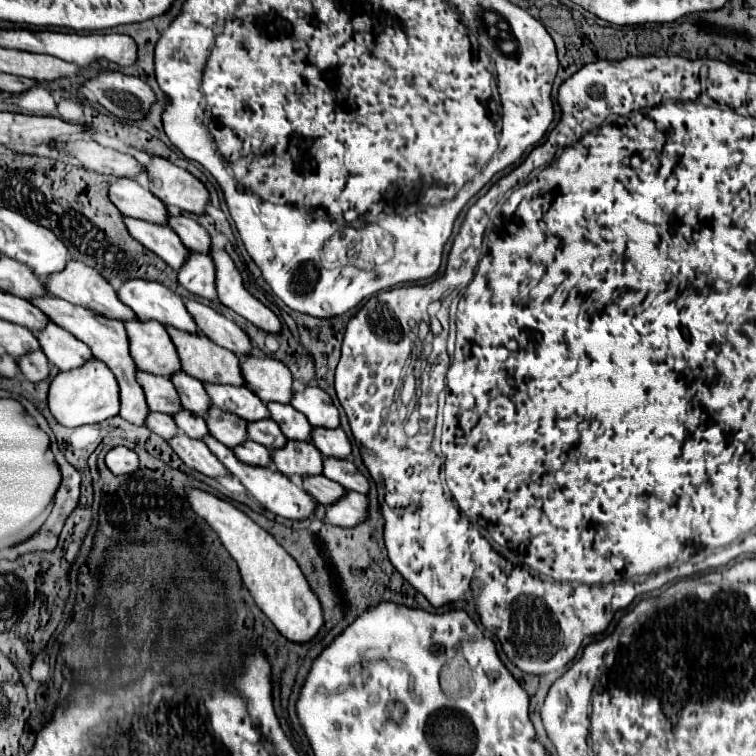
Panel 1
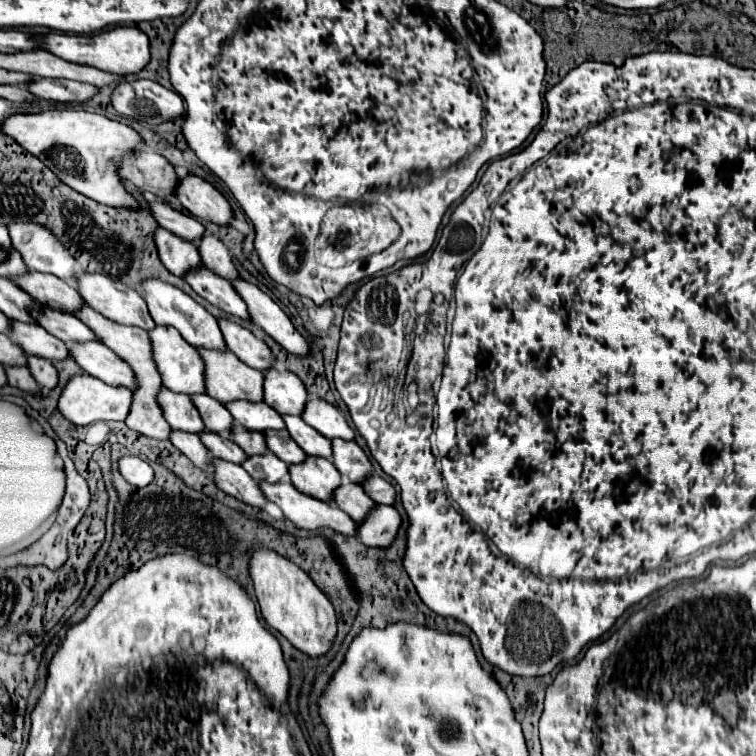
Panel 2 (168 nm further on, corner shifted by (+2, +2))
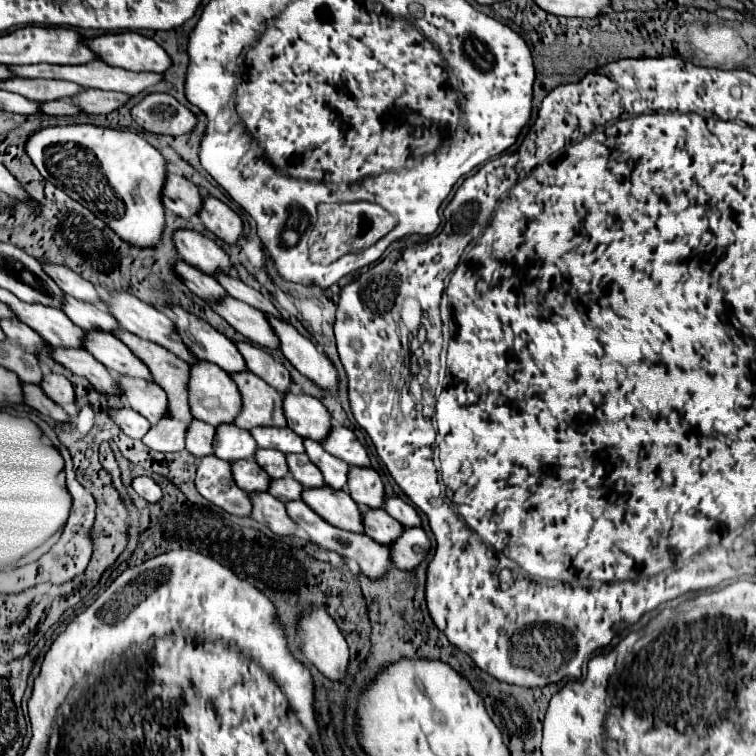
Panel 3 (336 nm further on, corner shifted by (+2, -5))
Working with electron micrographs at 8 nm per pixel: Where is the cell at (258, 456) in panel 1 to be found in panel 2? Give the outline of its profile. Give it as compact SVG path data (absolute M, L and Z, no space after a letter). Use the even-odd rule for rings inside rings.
M273 453L269 455L253 455L243 463L243 469L257 481L267 481L267 483L279 483L287 479L289 475L289 465L277 459Z

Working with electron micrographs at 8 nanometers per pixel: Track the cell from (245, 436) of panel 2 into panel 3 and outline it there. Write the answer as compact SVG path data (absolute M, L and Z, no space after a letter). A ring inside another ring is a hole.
M259 448L255 452L255 462L271 476L271 478L283 478L289 474L287 470L287 462L285 462L285 454L281 454L279 450L263 450Z

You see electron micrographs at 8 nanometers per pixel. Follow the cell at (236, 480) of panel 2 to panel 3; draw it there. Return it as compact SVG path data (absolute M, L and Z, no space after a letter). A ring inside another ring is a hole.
M249 492L251 500L251 518L269 526L275 534L289 534L295 530L293 520L287 516L285 506L267 492Z

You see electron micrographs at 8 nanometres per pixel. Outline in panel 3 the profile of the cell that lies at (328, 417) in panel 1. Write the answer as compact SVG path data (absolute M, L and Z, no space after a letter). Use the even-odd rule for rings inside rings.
M331 426L329 434L321 440L321 446L329 454L345 460L349 466L369 466L365 448L357 440L357 436L345 426Z

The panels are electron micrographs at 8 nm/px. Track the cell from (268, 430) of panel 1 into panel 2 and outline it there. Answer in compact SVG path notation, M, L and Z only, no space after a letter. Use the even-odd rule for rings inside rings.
M267 431L265 437L269 449L287 465L297 465L307 459L307 455L301 451L301 447L293 441L293 437L287 431Z

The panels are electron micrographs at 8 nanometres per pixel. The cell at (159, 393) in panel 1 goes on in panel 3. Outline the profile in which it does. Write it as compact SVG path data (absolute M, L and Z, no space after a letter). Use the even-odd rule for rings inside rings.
M193 418L187 428L187 434L185 434L185 448L197 458L201 458L205 454L213 454L213 446L211 446L213 434L215 434L213 426L209 426L203 420Z

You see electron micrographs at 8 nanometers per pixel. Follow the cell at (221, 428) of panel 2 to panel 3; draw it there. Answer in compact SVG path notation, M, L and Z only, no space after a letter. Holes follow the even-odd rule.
M235 424L217 426L215 440L213 440L213 452L219 458L233 462L233 460L253 456L255 450L257 450L257 444L247 430L241 430Z

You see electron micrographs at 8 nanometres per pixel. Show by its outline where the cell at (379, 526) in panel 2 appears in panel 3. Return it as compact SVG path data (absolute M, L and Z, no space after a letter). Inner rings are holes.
M407 526L401 536L389 544L389 556L395 568L413 570L429 550L429 538L421 528Z

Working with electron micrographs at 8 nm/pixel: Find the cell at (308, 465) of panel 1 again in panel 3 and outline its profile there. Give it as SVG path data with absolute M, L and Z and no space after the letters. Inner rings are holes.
M323 484L319 488L305 488L301 498L329 524L349 532L363 532L361 510L345 490L335 490L329 484Z

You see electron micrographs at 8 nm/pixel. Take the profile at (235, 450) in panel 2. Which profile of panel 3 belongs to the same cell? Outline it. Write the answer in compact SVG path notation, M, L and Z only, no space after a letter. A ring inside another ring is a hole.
M253 458L231 462L231 474L235 484L245 492L253 492L253 490L265 492L271 480L269 474L265 474L265 470L261 470L261 466L257 466Z

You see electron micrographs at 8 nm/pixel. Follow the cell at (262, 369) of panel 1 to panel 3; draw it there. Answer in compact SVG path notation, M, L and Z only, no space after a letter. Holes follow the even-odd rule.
M283 394L283 412L287 418L287 426L303 438L321 442L321 438L325 438L325 434L329 432L331 418L327 408L309 394Z

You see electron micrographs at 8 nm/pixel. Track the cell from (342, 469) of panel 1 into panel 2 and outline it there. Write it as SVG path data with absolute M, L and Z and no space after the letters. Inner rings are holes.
M373 475L373 477L369 477L369 479L363 483L363 489L365 489L365 493L367 493L375 503L395 505L395 487L393 487L389 481Z

